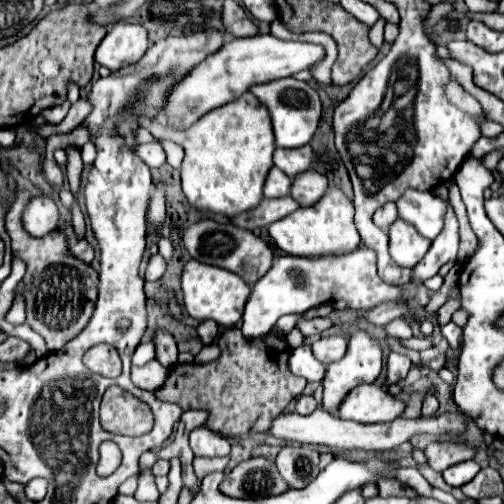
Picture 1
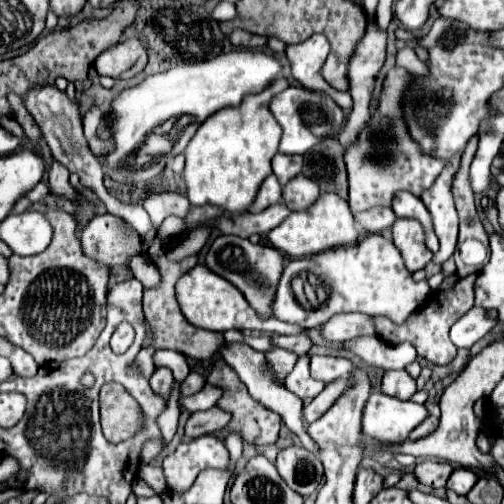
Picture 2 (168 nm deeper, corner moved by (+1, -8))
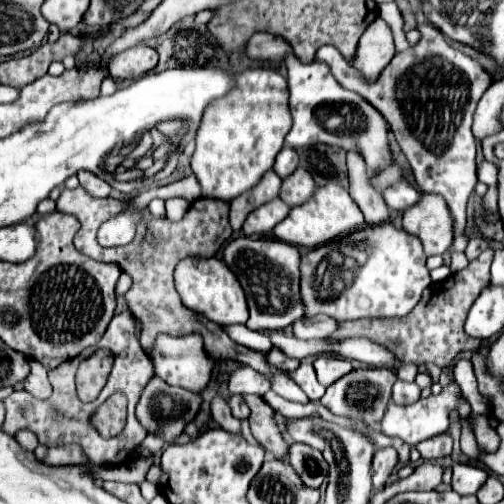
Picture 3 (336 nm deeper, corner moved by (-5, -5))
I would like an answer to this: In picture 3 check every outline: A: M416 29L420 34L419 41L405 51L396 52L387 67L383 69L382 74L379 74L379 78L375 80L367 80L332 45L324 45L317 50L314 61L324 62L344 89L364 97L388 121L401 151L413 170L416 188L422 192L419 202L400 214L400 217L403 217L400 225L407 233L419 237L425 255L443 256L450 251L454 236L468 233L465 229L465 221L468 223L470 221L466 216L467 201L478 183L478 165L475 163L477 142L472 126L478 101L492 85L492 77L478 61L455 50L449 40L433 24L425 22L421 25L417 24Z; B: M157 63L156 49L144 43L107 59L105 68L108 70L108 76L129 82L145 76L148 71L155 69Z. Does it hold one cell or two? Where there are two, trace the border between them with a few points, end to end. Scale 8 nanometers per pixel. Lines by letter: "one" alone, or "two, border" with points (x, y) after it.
A: two, border (422, 192), (438, 193), (446, 202), (453, 221), (454, 235)
B: one

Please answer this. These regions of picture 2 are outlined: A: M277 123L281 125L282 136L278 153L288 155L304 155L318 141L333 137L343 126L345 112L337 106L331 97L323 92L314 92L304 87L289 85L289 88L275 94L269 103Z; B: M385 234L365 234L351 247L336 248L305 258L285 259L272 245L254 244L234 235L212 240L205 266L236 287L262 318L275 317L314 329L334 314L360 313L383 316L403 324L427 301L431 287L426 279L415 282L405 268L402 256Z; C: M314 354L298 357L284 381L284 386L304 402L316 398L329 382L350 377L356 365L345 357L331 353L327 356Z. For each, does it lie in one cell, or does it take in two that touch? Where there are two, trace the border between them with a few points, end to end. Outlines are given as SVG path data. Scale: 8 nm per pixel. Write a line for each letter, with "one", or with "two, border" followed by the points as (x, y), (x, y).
A: one
B: two, border (285, 259), (272, 297), (272, 316)
C: two, border (310, 354), (310, 375), (325, 385)

